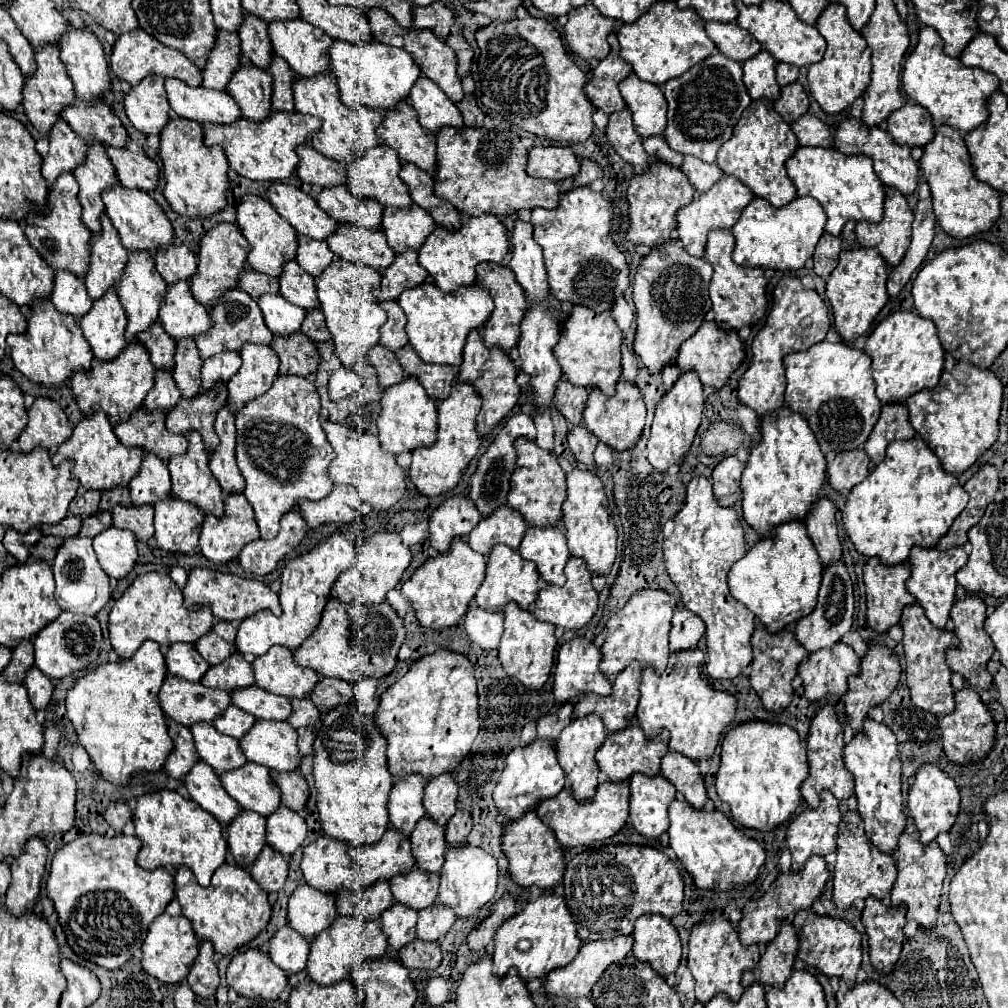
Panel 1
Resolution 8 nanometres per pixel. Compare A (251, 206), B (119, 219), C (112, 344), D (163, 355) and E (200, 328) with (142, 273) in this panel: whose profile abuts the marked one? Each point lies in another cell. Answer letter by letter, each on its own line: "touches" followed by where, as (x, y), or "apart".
A: apart
B: touches (142, 253)
C: touches (124, 315)
D: touches (146, 330)
E: touches (163, 303)

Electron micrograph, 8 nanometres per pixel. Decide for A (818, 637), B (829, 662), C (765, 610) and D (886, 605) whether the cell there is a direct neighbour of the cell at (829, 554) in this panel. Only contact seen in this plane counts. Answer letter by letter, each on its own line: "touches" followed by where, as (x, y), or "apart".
A: touches (833, 563)
B: apart
C: touches (813, 546)
D: apart

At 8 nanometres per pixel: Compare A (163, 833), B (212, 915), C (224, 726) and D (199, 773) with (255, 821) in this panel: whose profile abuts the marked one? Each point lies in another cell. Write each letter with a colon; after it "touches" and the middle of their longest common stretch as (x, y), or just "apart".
A: touches (227, 848)
B: touches (237, 865)
C: apart
D: touches (235, 817)

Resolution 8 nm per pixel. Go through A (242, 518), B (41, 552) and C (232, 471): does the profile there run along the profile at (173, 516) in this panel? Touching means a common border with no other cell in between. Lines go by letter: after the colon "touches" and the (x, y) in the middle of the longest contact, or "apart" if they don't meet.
A: touches (200, 533)
B: apart
C: apart

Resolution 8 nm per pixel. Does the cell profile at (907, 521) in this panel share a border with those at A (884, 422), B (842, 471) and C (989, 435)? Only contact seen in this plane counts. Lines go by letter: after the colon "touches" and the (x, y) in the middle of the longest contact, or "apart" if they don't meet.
A: touches (889, 445)
B: touches (861, 481)
C: touches (936, 456)

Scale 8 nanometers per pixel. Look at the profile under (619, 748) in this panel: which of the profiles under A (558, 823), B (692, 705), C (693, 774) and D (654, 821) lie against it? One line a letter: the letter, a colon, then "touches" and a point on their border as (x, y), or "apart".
A: touches (616, 782)
B: touches (656, 736)
C: touches (660, 761)
D: touches (644, 775)

